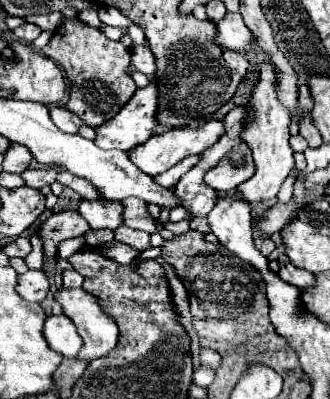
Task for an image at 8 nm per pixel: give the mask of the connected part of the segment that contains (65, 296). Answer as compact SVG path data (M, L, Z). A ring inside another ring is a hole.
M61 286L55 300L63 306L63 314L71 318L79 336L83 338L83 348L79 350L79 360L91 362L97 356L109 354L117 344L117 324L103 312L99 300L95 300L83 288Z

